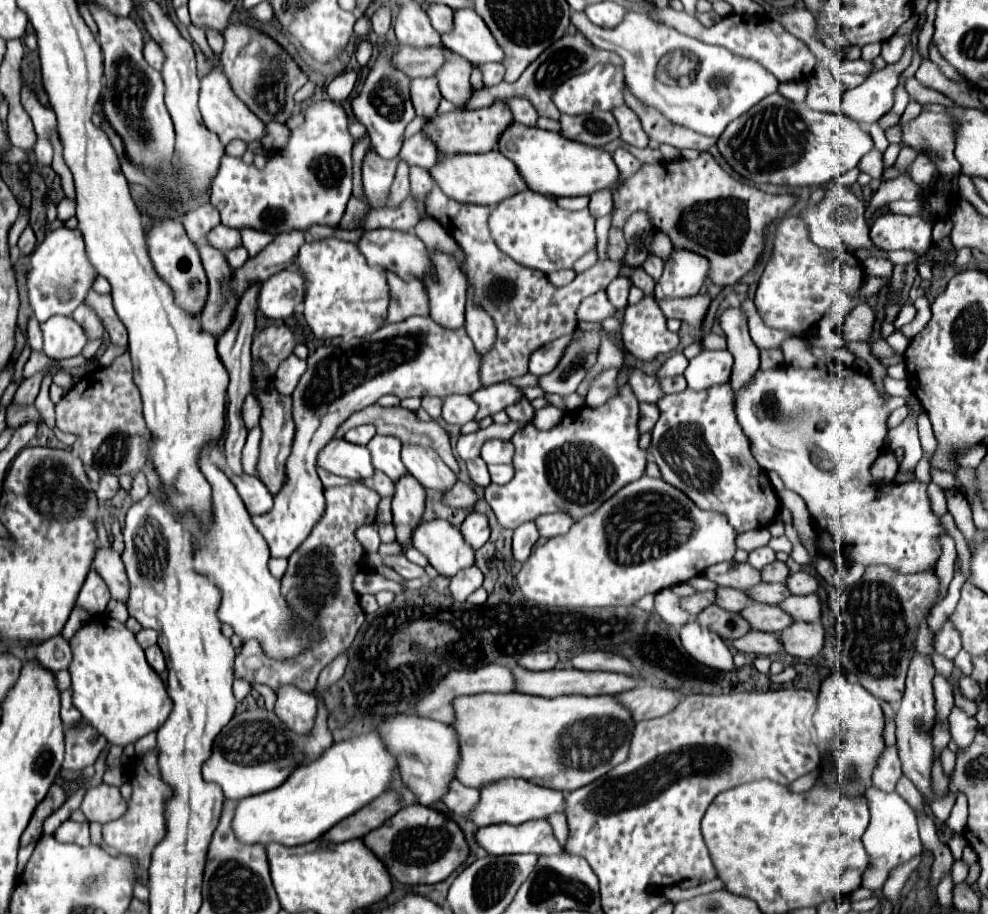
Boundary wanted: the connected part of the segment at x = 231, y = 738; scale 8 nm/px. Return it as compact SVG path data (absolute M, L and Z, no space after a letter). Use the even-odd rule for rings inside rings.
M323 699L317 701L317 717L311 735L299 735L285 727L283 721L273 711L253 709L233 715L233 719L223 727L223 731L213 741L213 755L203 763L203 777L221 785L227 799L243 799L257 795L259 791L271 791L279 787L291 771L313 759L333 745L333 737L327 729L327 707Z

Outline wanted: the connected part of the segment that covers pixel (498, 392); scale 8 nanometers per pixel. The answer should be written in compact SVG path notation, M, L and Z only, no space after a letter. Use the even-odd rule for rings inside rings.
M503 381L503 383L495 383L491 387L477 389L471 397L479 405L479 413L475 419L483 419L497 411L503 411L505 407L509 407L513 403L519 403L519 399L523 399L525 395L523 395L521 387L511 385L509 381Z

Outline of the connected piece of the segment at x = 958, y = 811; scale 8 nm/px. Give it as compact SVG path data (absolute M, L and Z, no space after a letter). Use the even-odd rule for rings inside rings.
M964 794L956 795L956 802L945 824L951 829L955 837L963 835L968 817L968 803Z

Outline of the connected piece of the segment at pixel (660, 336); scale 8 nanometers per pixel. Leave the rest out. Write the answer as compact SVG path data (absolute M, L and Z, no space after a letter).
M647 297L637 303L637 305L629 305L625 309L625 321L623 321L623 343L625 347L641 361L651 361L659 355L667 355L671 351L677 349L679 345L679 335L671 333L665 325L665 315L659 311L657 303L653 297Z

